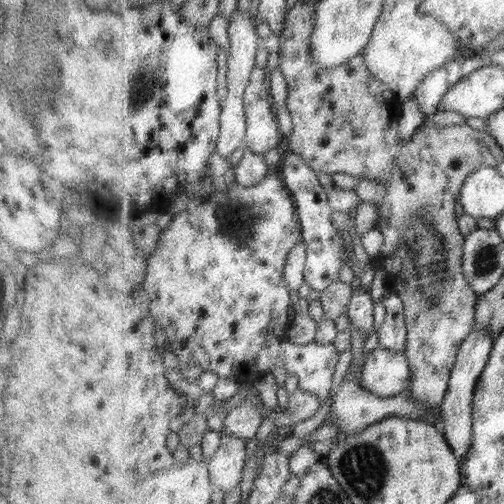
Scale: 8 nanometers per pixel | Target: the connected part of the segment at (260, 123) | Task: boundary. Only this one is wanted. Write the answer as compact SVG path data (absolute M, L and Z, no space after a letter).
M255 66L251 82L247 86L245 93L246 114L248 115L248 133L245 138L245 145L255 152L255 154L264 155L271 152L273 148L279 148L281 142L281 132L277 124L277 116L273 114L275 108L274 96L271 96L270 80L267 80L267 67Z

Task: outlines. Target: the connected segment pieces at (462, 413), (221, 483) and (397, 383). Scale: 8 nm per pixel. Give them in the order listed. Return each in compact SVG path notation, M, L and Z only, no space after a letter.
M487 326L481 327L481 329L473 329L469 337L465 339L464 344L461 344L461 350L457 355L457 362L453 366L452 376L448 383L448 394L440 406L444 421L441 430L448 438L449 445L454 449L458 458L466 457L466 453L472 444L474 393L481 378L481 373L489 362L494 342L495 339L493 339L493 335L491 335Z
M222 434L221 445L209 461L209 477L215 489L228 494L239 485L249 453L246 439L235 435Z
M383 346L377 347L365 359L361 380L365 390L382 398L407 392L411 385L411 369L406 349L392 351Z

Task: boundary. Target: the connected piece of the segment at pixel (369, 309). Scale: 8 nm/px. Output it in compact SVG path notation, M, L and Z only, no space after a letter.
M363 284L353 290L351 302L348 306L347 316L355 329L365 331L367 336L376 328L374 318L375 302L371 298L369 289Z

